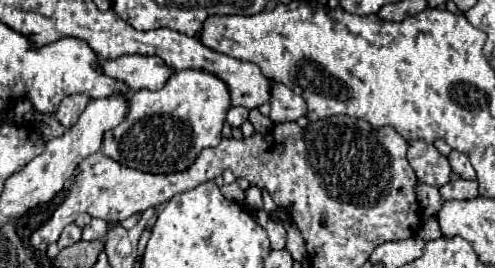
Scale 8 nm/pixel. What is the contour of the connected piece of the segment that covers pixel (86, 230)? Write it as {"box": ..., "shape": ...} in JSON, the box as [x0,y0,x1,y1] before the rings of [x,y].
{"box":[82,218,108,240],"shape":[[[92,218],[92,222],[82,228],[82,240],[104,240],[106,232],[108,232],[108,222]]]}

